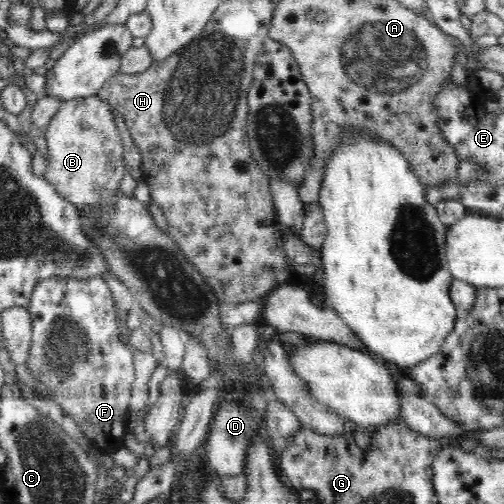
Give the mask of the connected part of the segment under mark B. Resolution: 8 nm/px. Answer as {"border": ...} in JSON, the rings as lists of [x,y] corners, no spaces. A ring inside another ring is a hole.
{"border":[[[97,95],[76,98],[62,103],[44,130],[49,161],[43,178],[62,198],[75,204],[78,212],[88,212],[94,206],[99,206],[104,212],[110,210],[110,207],[104,209],[104,206],[116,200],[120,182],[127,172],[122,138],[110,108]]]}

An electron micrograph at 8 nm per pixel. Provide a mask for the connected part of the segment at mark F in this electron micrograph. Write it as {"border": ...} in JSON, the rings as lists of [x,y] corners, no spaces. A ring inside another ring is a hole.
{"border":[[[46,278],[42,282],[36,282],[32,290],[31,300],[29,302],[30,316],[32,317],[32,338],[27,363],[29,370],[35,380],[42,382],[41,387],[47,389],[48,397],[51,397],[68,415],[74,419],[78,429],[84,434],[88,444],[91,445],[99,455],[113,455],[118,450],[125,448],[124,438],[131,431],[128,429],[128,420],[130,420],[130,400],[132,385],[135,381],[134,357],[131,350],[118,337],[118,324],[116,323],[116,312],[114,312],[114,301],[112,293],[102,278],[86,278],[86,280],[77,280],[77,278]]]}

